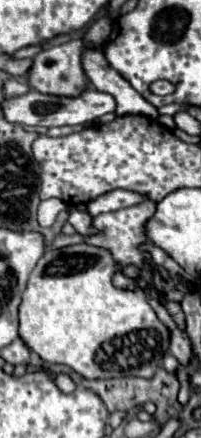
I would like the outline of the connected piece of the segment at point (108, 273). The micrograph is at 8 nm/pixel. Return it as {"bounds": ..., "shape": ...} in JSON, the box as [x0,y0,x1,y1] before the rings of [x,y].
{"bounds":[18,245,168,379],"shape":[[[72,245],[72,247],[64,247],[64,249],[48,249],[40,261],[36,263],[36,267],[30,273],[28,279],[28,287],[22,295],[22,303],[18,307],[18,335],[20,339],[28,345],[30,351],[38,353],[46,363],[60,363],[60,365],[68,365],[70,369],[74,369],[78,375],[82,375],[84,379],[108,379],[108,377],[152,377],[156,373],[156,369],[162,365],[162,355],[168,351],[168,329],[158,321],[154,309],[150,307],[146,295],[142,291],[122,291],[116,289],[112,285],[112,275],[118,271],[118,265],[112,261],[110,253],[104,249],[96,249],[90,245]]]}

